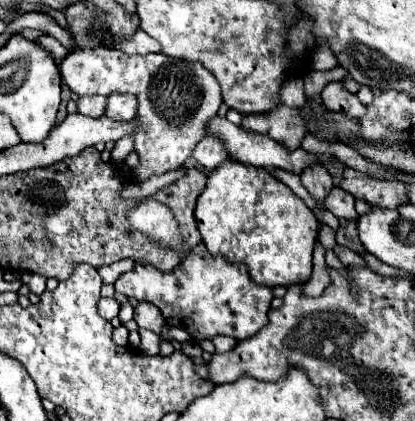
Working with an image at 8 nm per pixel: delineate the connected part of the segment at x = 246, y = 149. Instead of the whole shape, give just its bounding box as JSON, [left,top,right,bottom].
[208,116,316,174]

